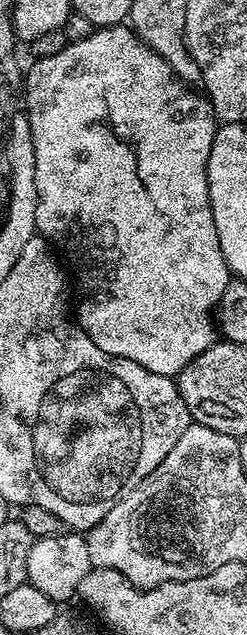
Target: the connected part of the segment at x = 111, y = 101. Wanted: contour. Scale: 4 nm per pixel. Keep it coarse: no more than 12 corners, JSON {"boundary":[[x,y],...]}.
{"boundary":[[129,25],[23,79],[91,341],[175,377],[231,278],[219,120]]}

